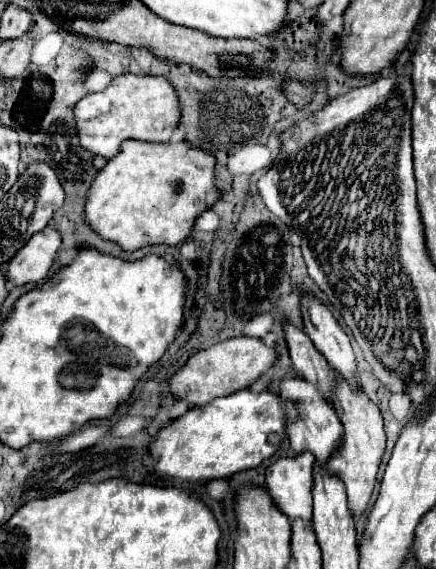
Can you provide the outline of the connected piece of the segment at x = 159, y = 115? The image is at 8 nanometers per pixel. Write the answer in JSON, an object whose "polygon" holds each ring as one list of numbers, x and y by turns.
{"polygon":[[117,75,103,91,83,97,75,107,75,127,83,149,105,159,117,153,121,141,169,141,179,121,179,103,175,89,165,77,153,75]]}

